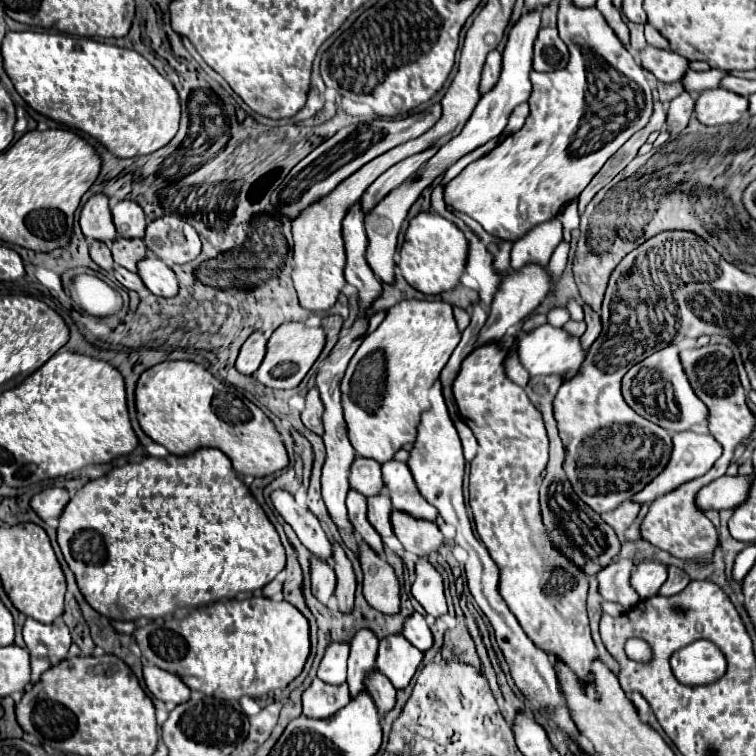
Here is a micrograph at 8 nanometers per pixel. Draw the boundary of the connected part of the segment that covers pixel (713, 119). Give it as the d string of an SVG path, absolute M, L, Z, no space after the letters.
M724 87L706 89L696 99L696 117L704 125L726 125L748 113L748 99Z

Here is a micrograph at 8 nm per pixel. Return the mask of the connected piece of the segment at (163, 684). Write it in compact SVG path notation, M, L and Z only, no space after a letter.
M144 667L144 681L148 689L164 703L180 705L182 701L190 699L190 689L184 685L184 681L176 675L166 673L158 667Z

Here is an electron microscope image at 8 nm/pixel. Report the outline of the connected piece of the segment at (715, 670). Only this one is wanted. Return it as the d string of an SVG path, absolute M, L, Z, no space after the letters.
M708 640L694 641L690 647L670 657L674 677L684 685L706 685L724 675L727 662L721 650Z

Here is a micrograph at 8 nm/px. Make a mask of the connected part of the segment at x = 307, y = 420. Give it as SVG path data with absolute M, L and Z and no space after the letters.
M316 387L308 389L308 393L306 393L306 407L300 413L300 419L316 435L324 433L324 425L322 425L322 401L318 397L318 389Z

